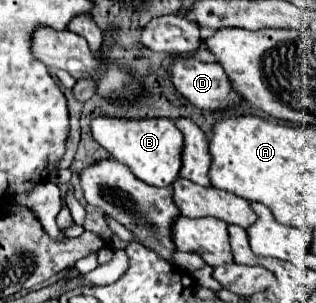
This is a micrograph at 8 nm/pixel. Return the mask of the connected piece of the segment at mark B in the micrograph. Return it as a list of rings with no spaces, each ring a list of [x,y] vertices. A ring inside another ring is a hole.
[[[100,115],[90,123],[94,139],[120,163],[124,163],[140,181],[154,187],[168,187],[180,171],[180,149],[182,133],[176,129],[172,119],[150,117],[150,119],[120,119]]]

